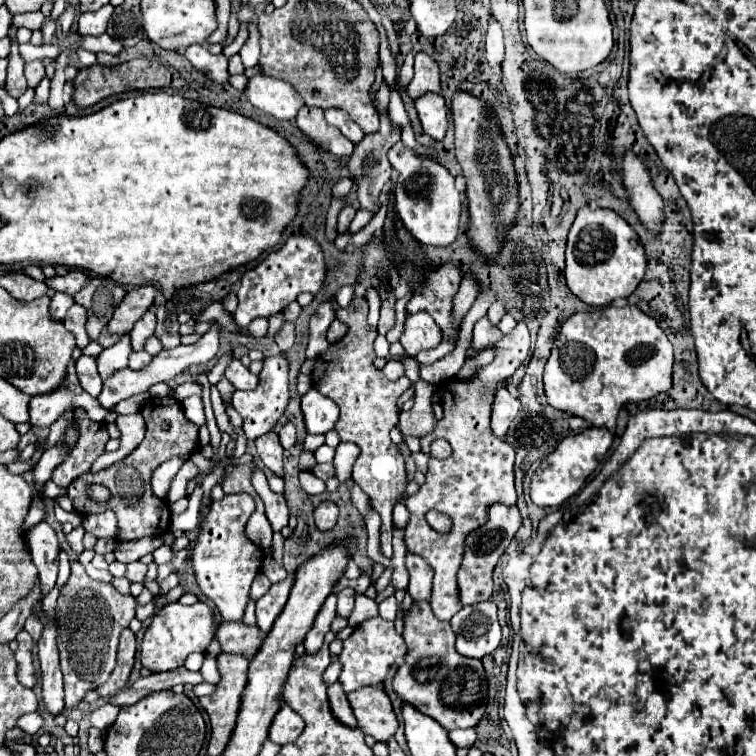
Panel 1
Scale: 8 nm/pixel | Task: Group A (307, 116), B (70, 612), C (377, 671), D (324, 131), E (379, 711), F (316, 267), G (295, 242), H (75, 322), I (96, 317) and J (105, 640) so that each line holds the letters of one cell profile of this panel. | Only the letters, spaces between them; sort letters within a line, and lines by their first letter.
A D
B J
C
E
F G
H
I

